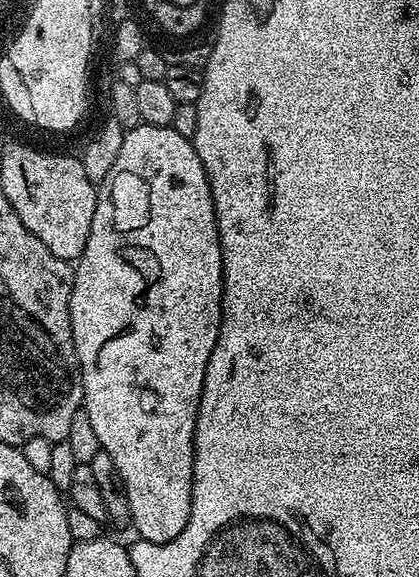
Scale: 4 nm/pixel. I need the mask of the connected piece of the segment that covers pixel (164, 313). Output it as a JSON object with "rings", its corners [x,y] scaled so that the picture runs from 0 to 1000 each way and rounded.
{"rings":[[[339,211],[329,220],[313,220],[296,232],[296,251],[286,251],[286,267],[277,272],[277,286],[267,286],[267,293],[258,293],[258,307],[234,324],[234,347],[229,348],[229,369],[220,369],[220,397],[205,412],[200,425],[200,438],[181,451],[177,463],[177,492],[172,494],[172,515],[167,516],[167,562],[172,563],[172,591],[177,603],[186,614],[186,636],[196,643],[196,702],[203,707],[215,731],[220,733],[222,749],[236,759],[241,780],[258,785],[258,792],[267,792],[267,801],[277,806],[277,813],[286,813],[286,827],[296,834],[296,847],[305,847],[305,875],[315,875],[315,896],[310,905],[317,919],[329,919],[327,924],[337,932],[348,934],[356,941],[399,941],[420,931],[434,927],[439,910],[449,910],[449,896],[458,882],[458,827],[463,825],[463,745],[468,744],[468,716],[477,702],[477,688],[487,674],[487,646],[496,640],[496,619],[506,619],[506,605],[516,598],[516,584],[525,577],[525,556],[530,555],[530,426],[525,425],[525,411],[520,409],[520,385],[516,383],[516,369],[511,367],[511,343],[501,333],[501,322],[492,312],[487,300],[487,286],[477,279],[477,272],[468,265],[461,246],[456,243],[430,237],[430,231],[420,231],[403,220],[375,220],[372,217],[353,217]]]}

